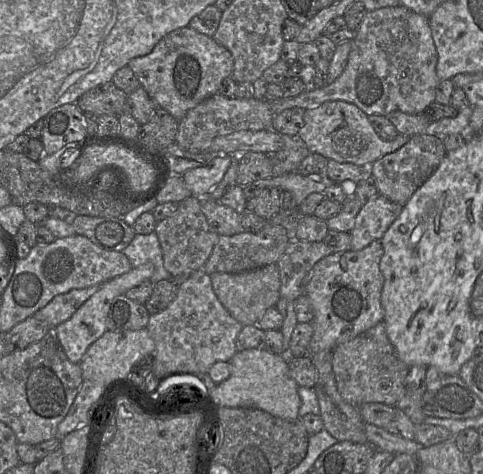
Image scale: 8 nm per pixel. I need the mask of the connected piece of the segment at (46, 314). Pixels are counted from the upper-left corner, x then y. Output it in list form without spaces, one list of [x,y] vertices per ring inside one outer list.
[[[93,285],[56,295],[33,316],[48,326],[49,330],[54,330],[57,325],[68,320],[87,299],[98,291],[99,287],[100,285]]]

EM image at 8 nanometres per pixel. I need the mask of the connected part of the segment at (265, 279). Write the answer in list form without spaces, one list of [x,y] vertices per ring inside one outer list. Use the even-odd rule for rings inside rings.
[[[269,264],[242,273],[213,273],[210,275],[212,287],[226,310],[243,326],[257,325],[270,307],[275,307],[280,299],[280,276],[276,264]]]

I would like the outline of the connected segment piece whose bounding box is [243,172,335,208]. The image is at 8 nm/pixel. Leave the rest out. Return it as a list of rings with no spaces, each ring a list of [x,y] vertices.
[[[290,172],[255,181],[244,186],[243,192],[246,199],[249,199],[265,188],[278,188],[290,192],[298,208],[311,193],[323,193],[334,183],[327,175],[303,175],[299,172]]]

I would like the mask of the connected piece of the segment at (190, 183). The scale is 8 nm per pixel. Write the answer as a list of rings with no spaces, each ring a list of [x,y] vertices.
[[[216,155],[208,164],[186,171],[182,178],[192,196],[206,196],[224,177],[232,155]]]

